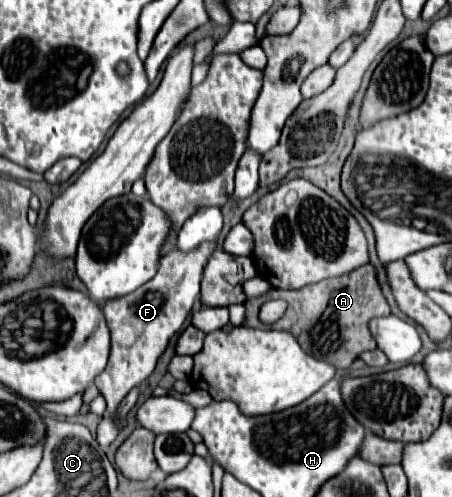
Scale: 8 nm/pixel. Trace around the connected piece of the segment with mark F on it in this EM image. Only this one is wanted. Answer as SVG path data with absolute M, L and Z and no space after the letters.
M208 243L192 253L180 253L178 249L174 249L164 257L164 261L160 261L158 273L148 283L144 283L134 293L108 301L104 305L104 317L108 321L112 337L112 351L106 369L96 377L96 387L106 399L104 417L112 417L118 431L126 429L128 425L126 417L118 417L120 401L132 387L140 385L144 379L150 377L158 359L166 351L170 337L180 331L182 323L190 315L194 299L200 293L202 269L212 249L214 247Z

